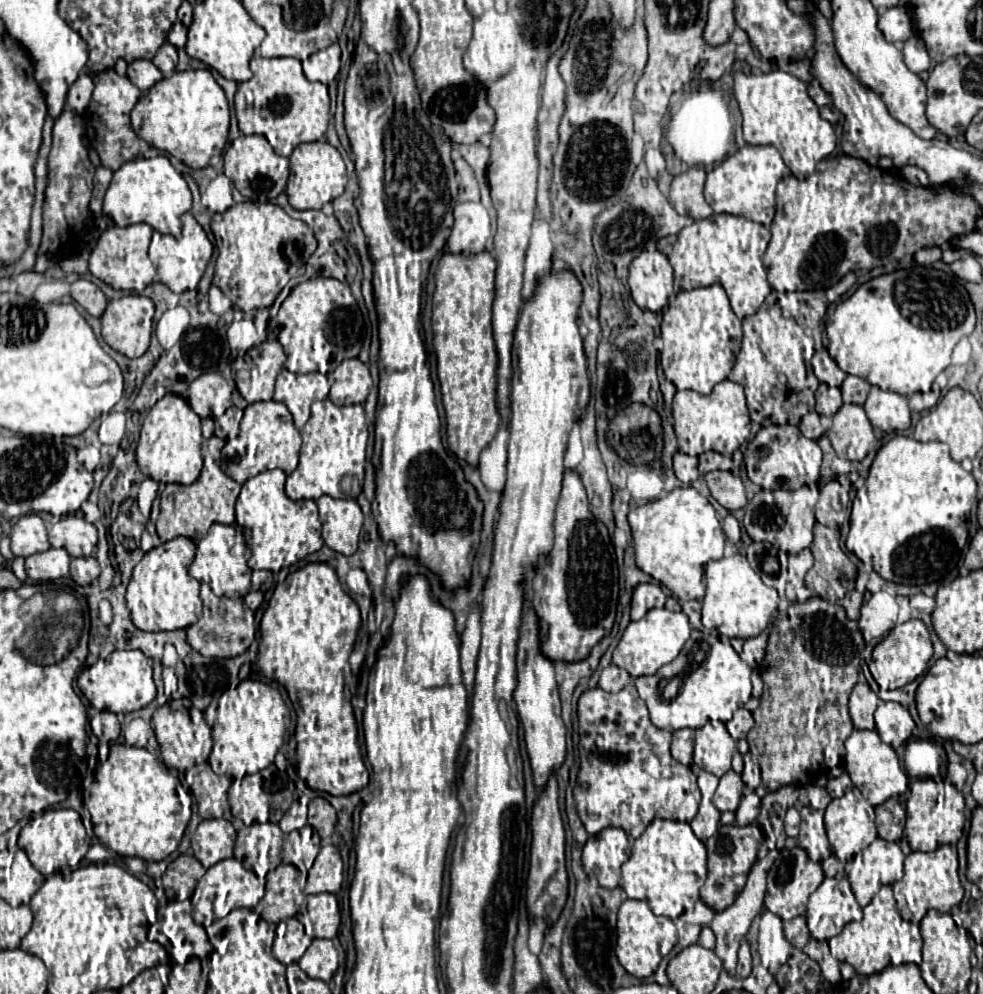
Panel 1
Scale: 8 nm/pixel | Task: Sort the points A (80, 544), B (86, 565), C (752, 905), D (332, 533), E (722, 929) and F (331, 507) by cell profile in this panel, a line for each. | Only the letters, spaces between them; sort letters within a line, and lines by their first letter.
A
B
C E
D F

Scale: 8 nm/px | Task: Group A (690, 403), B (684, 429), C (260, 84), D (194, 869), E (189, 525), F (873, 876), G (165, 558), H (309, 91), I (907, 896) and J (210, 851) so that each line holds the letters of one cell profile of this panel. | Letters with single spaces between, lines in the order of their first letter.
A B
C H
D
E
F
G
I
J

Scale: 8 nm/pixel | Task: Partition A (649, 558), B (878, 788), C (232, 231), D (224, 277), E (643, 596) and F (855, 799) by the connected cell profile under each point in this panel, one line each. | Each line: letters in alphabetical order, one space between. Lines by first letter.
A
B
C D
E
F

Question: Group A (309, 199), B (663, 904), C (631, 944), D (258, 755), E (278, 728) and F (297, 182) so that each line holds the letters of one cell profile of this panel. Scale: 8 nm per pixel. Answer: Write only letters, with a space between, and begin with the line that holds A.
A F
B
C
D E

